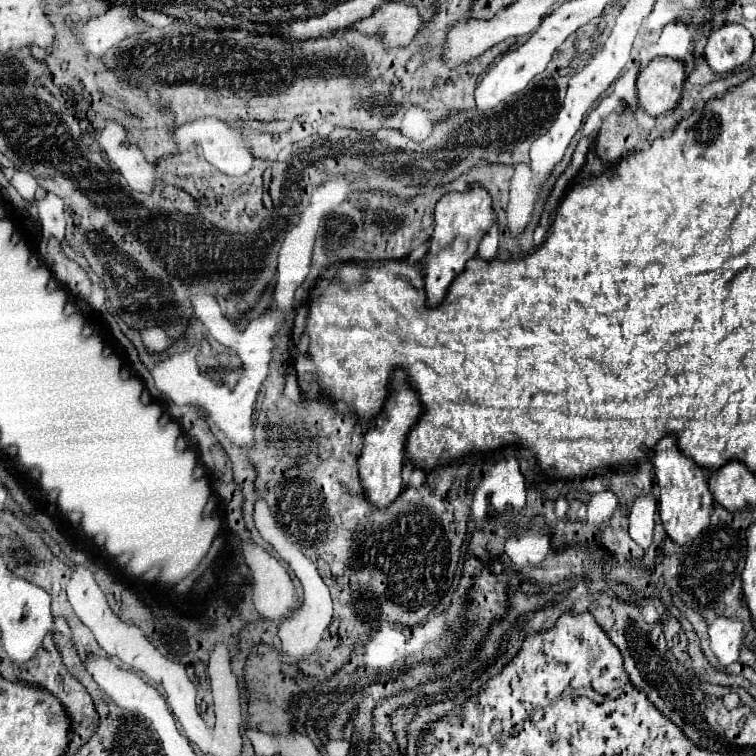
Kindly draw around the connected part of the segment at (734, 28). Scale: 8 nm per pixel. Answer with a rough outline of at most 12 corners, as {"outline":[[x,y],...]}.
{"outline":[[744,25],[712,31],[704,49],[714,73],[752,57],[754,41]]}

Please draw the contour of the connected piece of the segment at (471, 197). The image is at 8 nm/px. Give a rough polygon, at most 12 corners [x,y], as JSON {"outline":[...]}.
{"outline":[[484,187],[446,193],[422,261],[428,307],[494,223]]}

